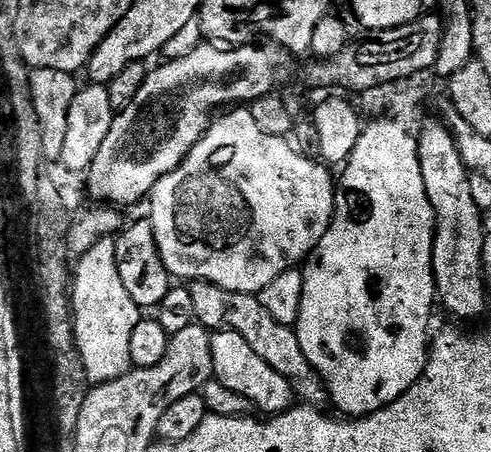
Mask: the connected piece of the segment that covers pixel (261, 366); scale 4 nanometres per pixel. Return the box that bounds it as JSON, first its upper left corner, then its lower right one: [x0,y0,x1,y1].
[210,331,296,417]

